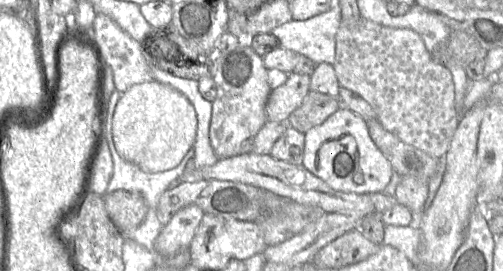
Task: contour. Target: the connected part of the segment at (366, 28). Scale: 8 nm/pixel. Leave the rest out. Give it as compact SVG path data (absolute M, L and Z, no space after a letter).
M362 17L356 25L347 25L341 21L336 33L333 67L340 86L366 100L386 130L433 157L439 158L447 152L459 123L452 74L426 49L418 33L407 28L383 26Z

